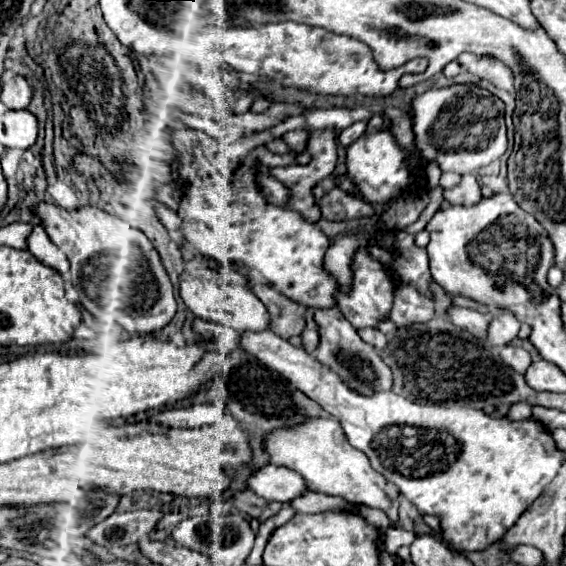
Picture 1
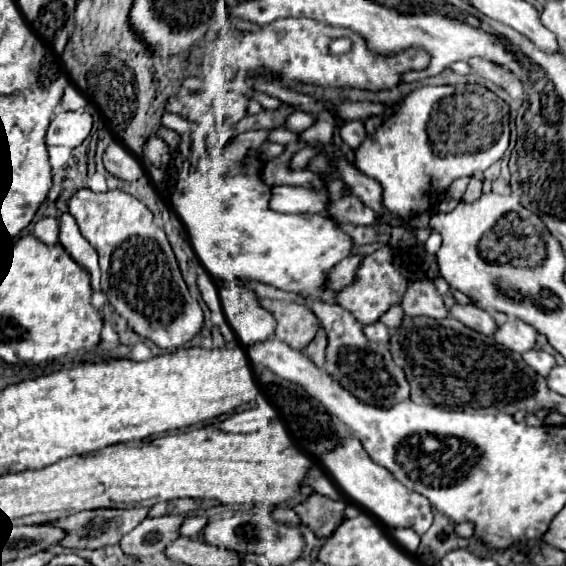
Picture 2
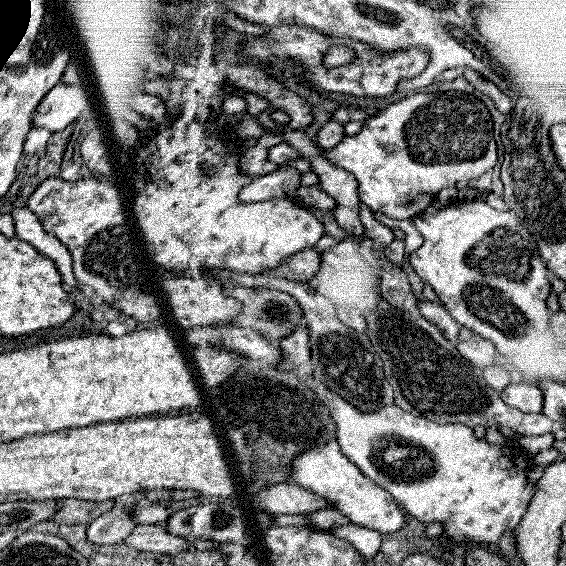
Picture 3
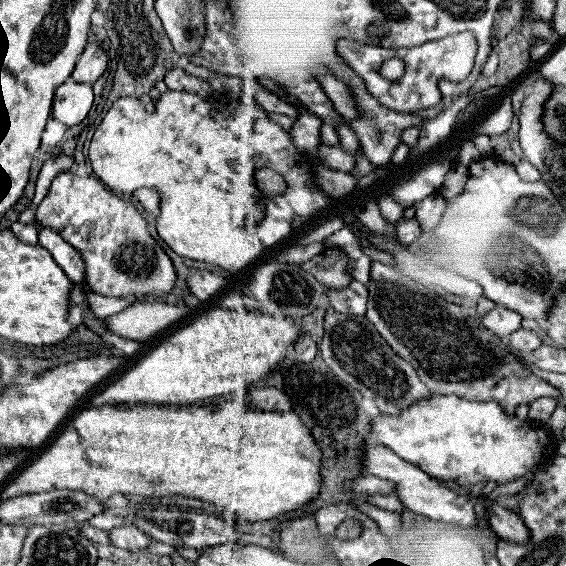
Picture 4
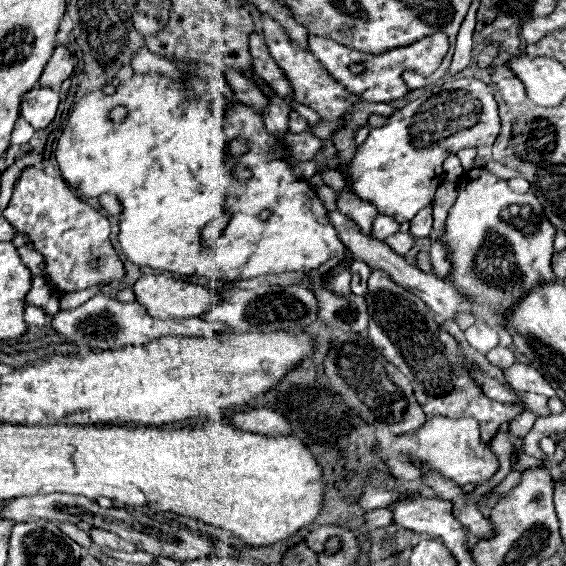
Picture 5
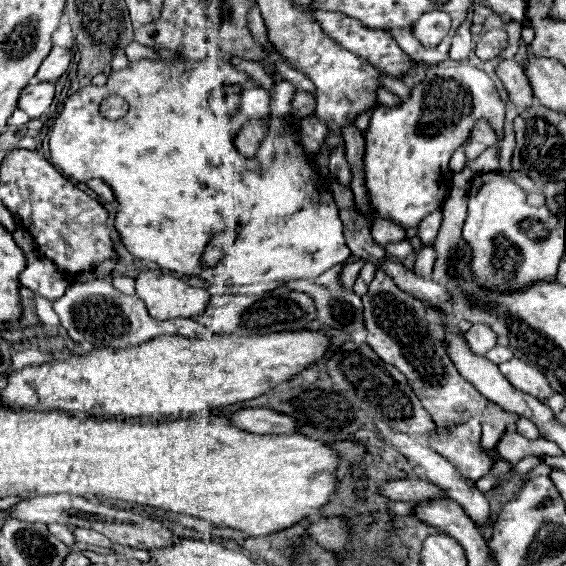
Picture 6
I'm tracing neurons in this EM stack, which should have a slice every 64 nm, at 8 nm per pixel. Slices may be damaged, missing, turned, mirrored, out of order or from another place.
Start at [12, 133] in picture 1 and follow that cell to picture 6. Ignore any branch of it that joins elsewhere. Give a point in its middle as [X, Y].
[37, 98]

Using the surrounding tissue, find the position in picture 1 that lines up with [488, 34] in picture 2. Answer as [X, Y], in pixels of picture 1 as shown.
[481, 25]

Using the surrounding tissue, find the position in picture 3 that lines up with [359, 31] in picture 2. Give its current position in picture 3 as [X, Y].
[358, 44]

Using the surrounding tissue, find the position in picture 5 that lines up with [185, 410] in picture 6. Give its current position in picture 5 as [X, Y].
[196, 412]

